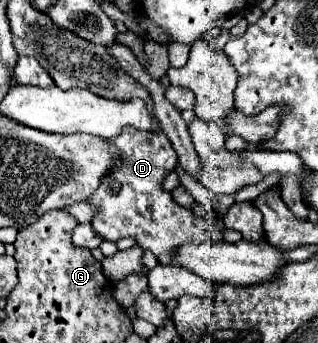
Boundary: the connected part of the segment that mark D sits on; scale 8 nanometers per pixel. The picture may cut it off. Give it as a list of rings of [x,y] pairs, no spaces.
[[[127,126],[123,134],[107,140],[121,154],[107,176],[103,176],[99,188],[89,196],[89,204],[97,208],[91,226],[109,242],[121,238],[135,238],[141,248],[151,250],[159,264],[171,264],[171,252],[187,242],[199,244],[207,238],[221,238],[221,232],[205,218],[195,218],[193,212],[181,208],[171,192],[163,190],[163,178],[175,170],[177,154],[163,132],[141,132]]]

